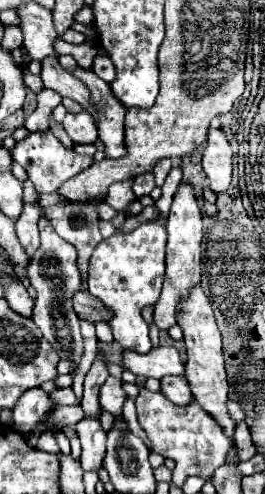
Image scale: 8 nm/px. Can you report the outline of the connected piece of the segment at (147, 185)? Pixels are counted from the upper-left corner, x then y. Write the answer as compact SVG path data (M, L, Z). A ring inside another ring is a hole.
M153 172L137 176L135 182L133 182L133 192L137 194L137 198L141 198L145 194L151 194L153 188L155 188L155 176L153 176Z

